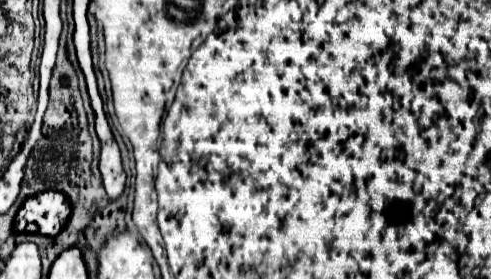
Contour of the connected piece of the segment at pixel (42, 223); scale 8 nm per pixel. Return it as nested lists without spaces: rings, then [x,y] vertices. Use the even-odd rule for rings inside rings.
[[[43,191],[27,199],[21,207],[21,219],[25,223],[37,223],[37,233],[55,237],[61,233],[71,217],[71,201],[61,191]]]

